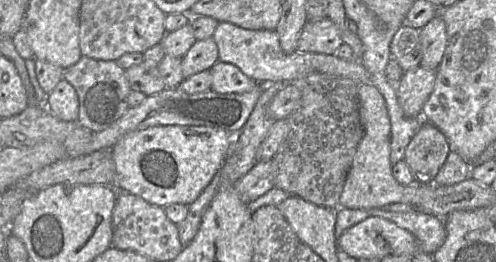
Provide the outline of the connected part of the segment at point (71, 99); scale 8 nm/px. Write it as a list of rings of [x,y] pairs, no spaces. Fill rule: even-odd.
[[[62,78],[47,97],[48,110],[63,121],[77,121],[79,98],[75,88]]]

